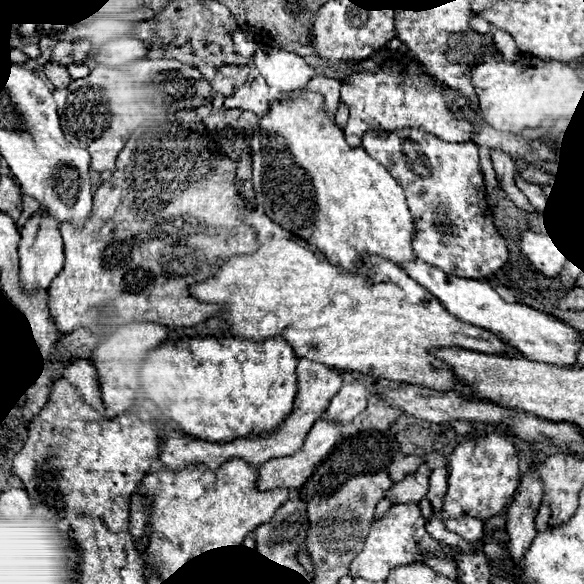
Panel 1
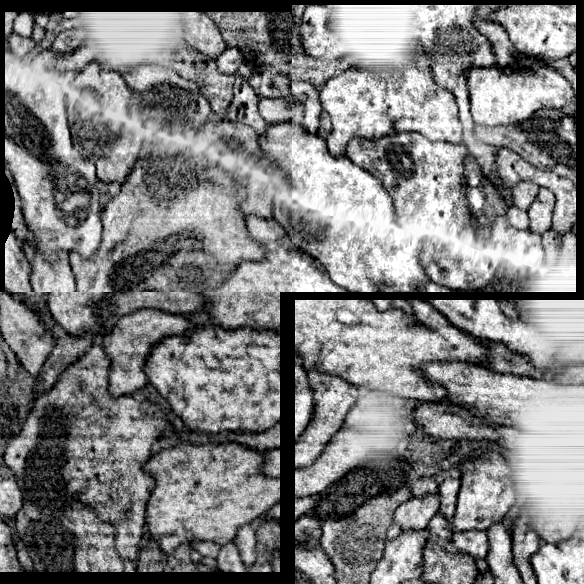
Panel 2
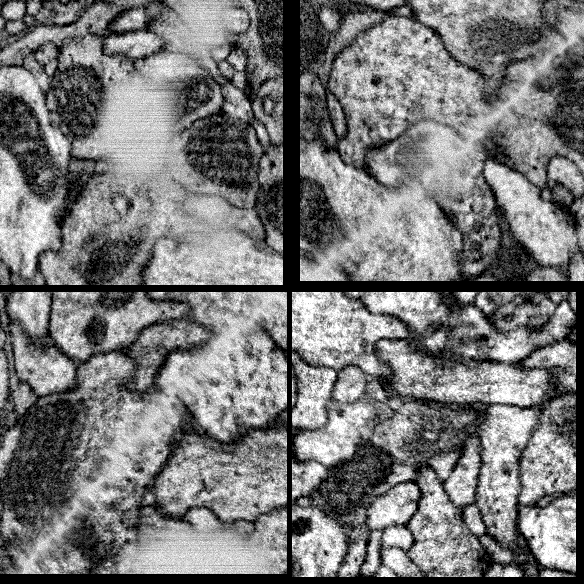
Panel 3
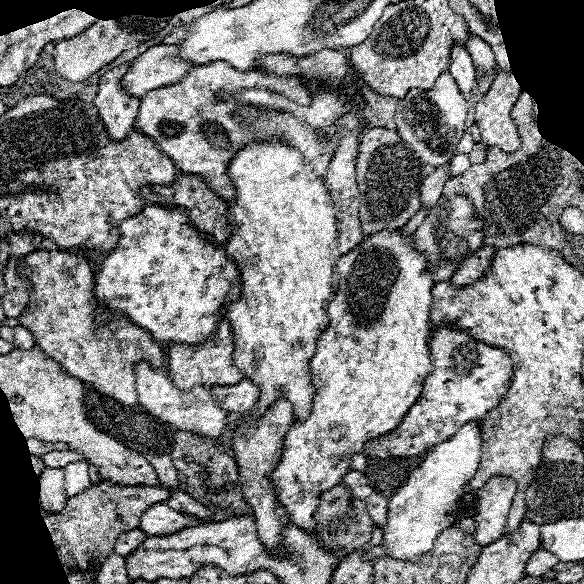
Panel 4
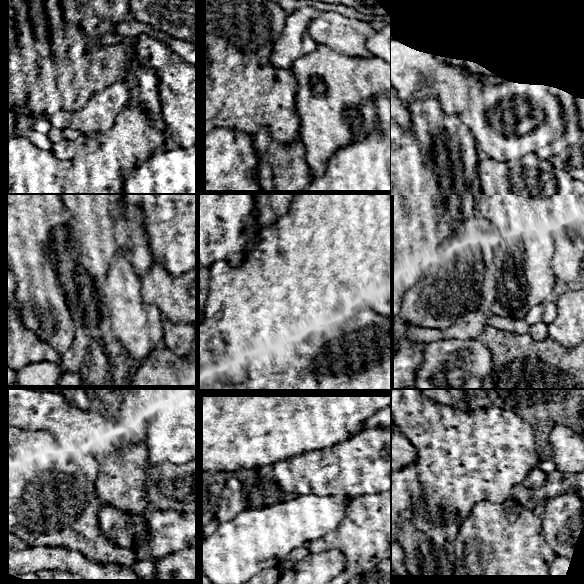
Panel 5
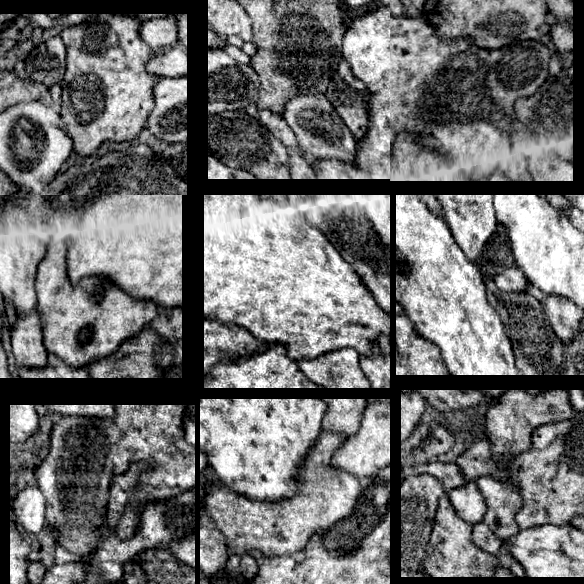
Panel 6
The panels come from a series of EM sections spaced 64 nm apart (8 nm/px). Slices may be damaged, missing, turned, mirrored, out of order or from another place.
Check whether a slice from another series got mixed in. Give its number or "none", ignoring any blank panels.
none

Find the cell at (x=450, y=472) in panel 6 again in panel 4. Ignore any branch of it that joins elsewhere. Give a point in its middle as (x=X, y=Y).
(x=162, y=464)

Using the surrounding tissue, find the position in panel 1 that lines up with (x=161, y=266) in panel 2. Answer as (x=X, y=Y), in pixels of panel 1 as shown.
(x=146, y=249)

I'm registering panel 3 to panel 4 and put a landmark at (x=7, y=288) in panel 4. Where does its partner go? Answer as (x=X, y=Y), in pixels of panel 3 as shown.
(x=182, y=520)

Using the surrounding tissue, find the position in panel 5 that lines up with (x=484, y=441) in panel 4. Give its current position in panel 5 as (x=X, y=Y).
(x=350, y=516)

